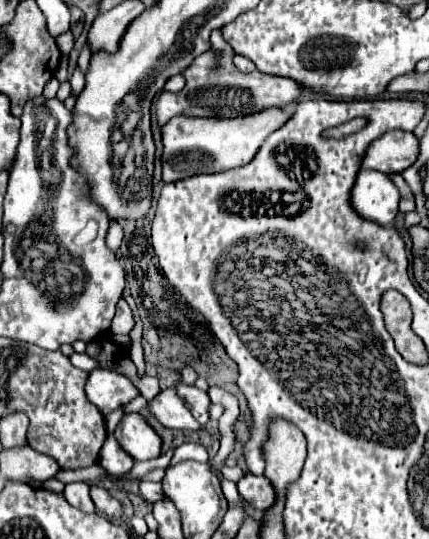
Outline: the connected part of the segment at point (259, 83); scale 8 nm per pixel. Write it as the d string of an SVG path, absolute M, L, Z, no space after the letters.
M214 30L210 35L212 47L198 55L190 67L182 73L186 79L186 85L182 91L162 91L156 99L156 119L158 125L164 125L174 115L186 115L186 117L240 117L240 115L252 115L262 109L278 107L284 109L290 103L294 103L298 97L306 93L306 89L296 83L290 77L274 77L260 71L252 73L240 73L232 63L232 47L224 41L221 30Z

